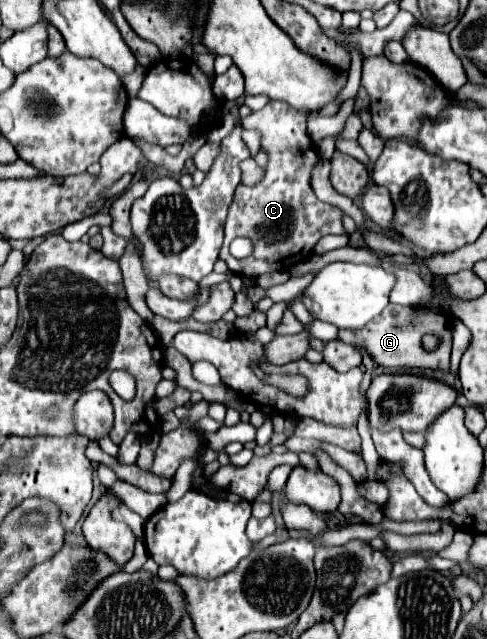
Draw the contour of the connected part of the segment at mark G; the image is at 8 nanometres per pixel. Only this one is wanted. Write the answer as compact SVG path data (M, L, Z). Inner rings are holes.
M390 304L364 332L340 332L340 340L352 346L366 346L368 354L374 358L378 366L384 366L388 370L400 370L400 368L440 368L448 370L450 368L450 348L452 348L452 330L450 330L450 320L444 320L438 312L428 312L420 324L412 326L412 312L408 312L408 306L396 306ZM424 334L434 334L440 338L440 344L436 350L424 350L422 346L422 336Z

